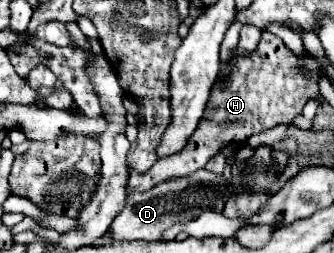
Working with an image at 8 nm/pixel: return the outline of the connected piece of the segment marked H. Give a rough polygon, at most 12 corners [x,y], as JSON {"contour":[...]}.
{"contour":[[265,31],[215,85],[185,149],[127,191],[187,177],[231,141],[293,125],[285,43]]}

